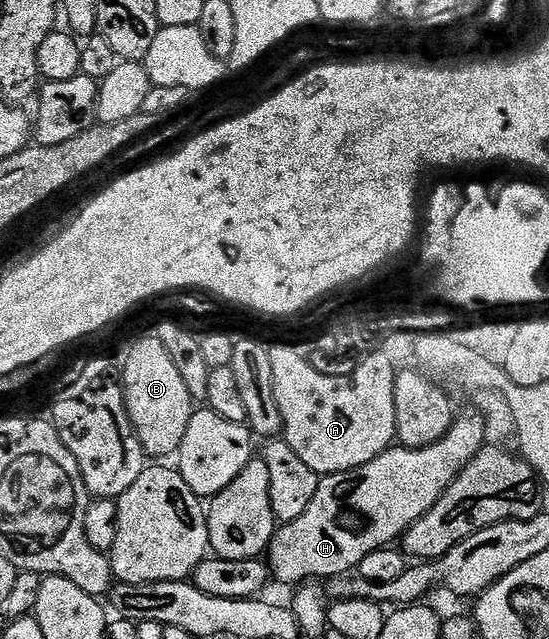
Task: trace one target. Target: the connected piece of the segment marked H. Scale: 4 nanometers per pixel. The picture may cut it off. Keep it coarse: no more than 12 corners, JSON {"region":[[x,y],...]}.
{"region":[[459,414],[432,445],[391,445],[321,476],[268,548],[302,585],[397,544],[487,443]]}

